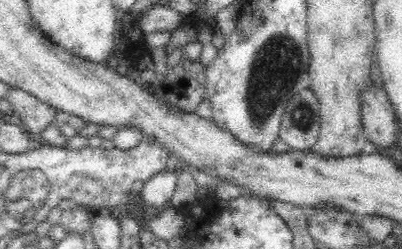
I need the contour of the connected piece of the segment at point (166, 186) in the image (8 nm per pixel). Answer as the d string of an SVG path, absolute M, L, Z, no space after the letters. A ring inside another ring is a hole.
M173 165L169 169L160 169L158 173L152 174L152 177L144 183L144 187L140 191L143 201L148 206L162 208L168 204L172 197L176 189L177 179L178 173Z

